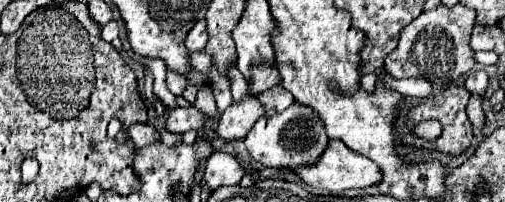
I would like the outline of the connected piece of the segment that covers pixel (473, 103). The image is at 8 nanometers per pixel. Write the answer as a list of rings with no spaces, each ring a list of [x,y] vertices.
[[[473,93],[471,99],[469,99],[469,105],[467,105],[467,115],[469,115],[471,123],[473,123],[475,133],[481,131],[481,125],[483,125],[483,119],[485,119],[483,109],[481,109],[481,101],[483,101],[483,97],[477,95],[477,93]]]

